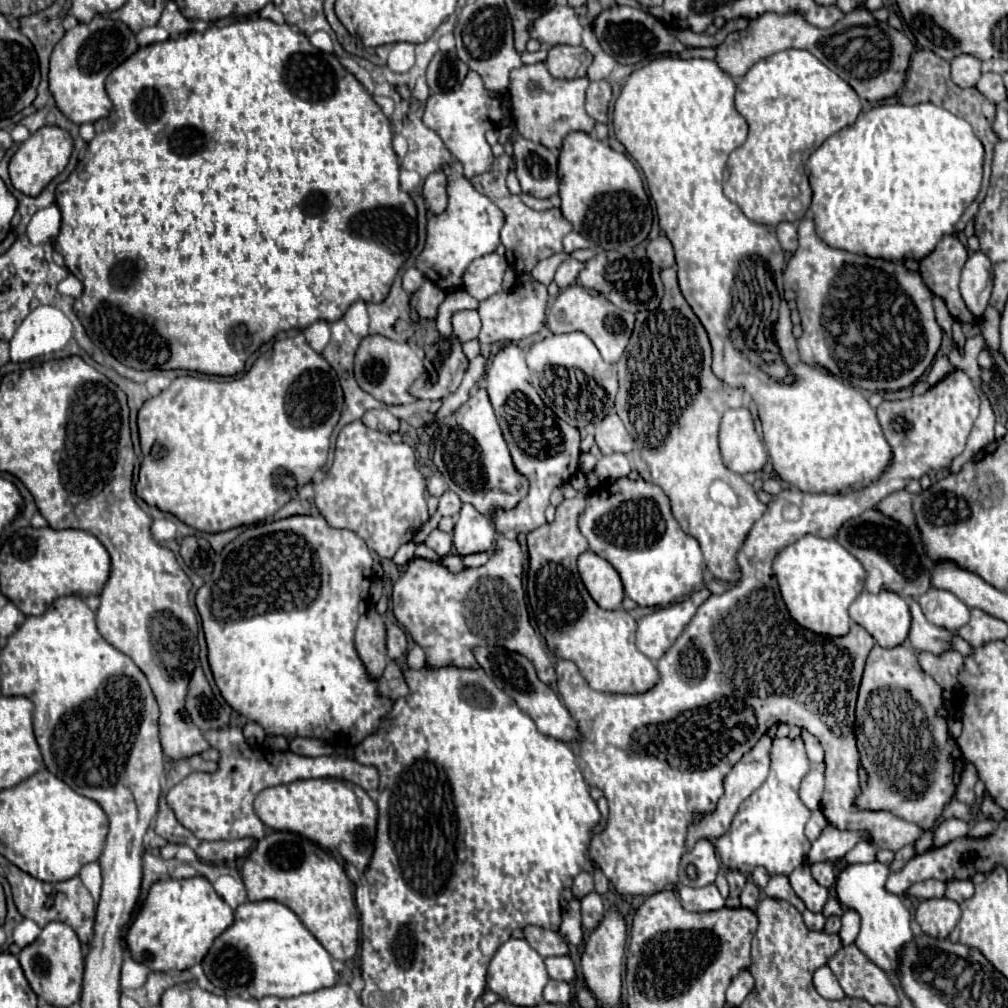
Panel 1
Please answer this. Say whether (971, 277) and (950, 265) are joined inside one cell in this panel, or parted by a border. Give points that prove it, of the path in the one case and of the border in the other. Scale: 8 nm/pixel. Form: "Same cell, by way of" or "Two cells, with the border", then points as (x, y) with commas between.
Two cells, with the border (970, 253), (961, 273), (959, 289), (975, 321)

